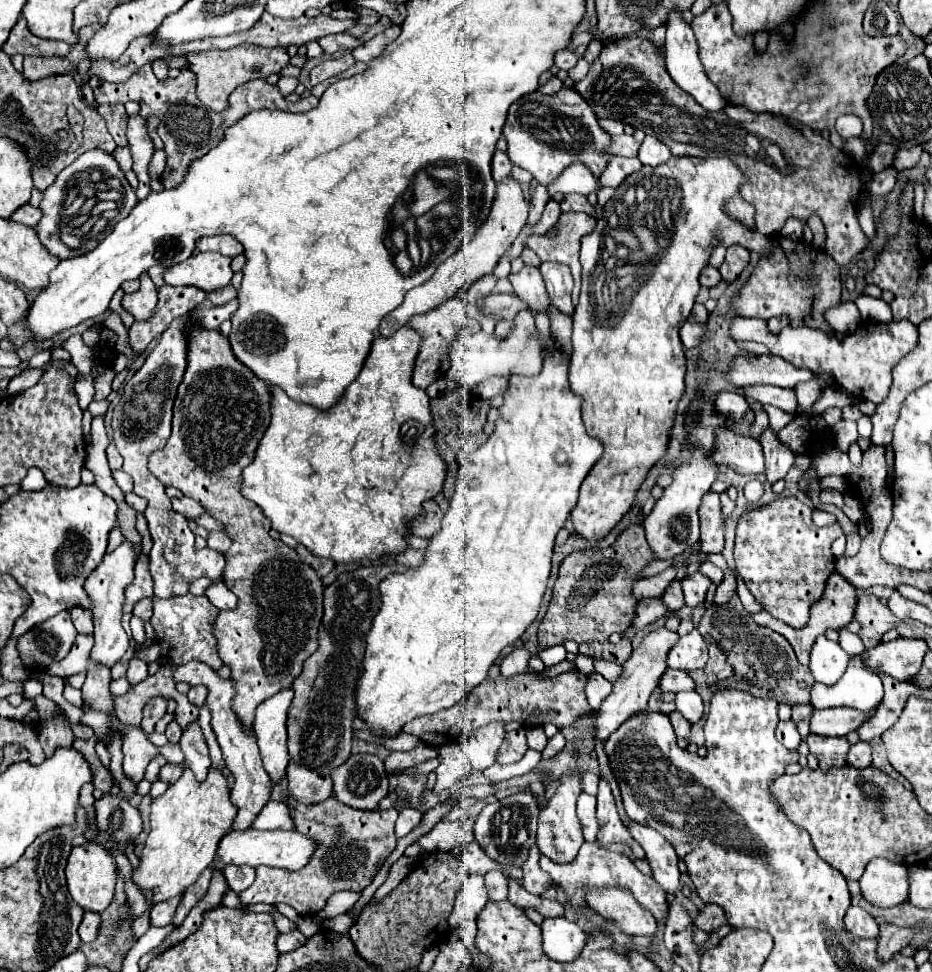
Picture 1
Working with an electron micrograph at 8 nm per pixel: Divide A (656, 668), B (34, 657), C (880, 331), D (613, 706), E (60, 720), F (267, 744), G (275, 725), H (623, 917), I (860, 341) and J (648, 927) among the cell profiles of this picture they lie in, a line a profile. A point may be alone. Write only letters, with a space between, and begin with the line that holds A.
A D
B
C I
E
F G
H J

